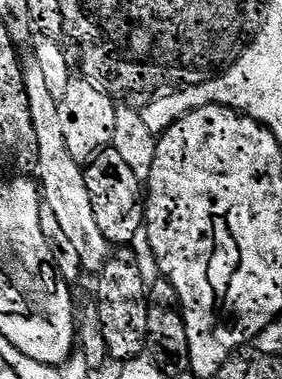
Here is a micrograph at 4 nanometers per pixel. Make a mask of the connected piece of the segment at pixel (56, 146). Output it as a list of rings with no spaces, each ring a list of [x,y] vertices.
[[[35,56],[27,57],[27,66],[23,67],[22,74],[25,77],[25,91],[28,92],[29,108],[32,112],[33,127],[36,129],[37,150],[38,150],[38,182],[42,193],[42,198],[47,208],[54,214],[54,218],[73,252],[76,254],[83,268],[93,274],[98,274],[105,267],[112,253],[112,244],[97,227],[95,212],[92,209],[91,196],[88,194],[85,171],[81,163],[72,159],[72,154],[68,152],[68,146],[64,141],[64,132],[61,128],[60,112],[58,101],[52,97],[46,84],[46,74],[38,64]]]

